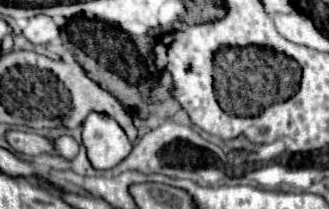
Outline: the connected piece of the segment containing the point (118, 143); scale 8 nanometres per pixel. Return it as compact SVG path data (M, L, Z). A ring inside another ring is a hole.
M90 112L82 124L82 144L94 168L108 170L120 164L132 150L124 130L106 114Z

